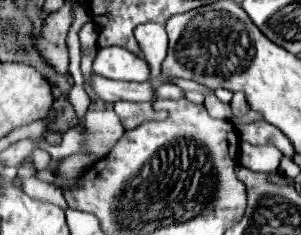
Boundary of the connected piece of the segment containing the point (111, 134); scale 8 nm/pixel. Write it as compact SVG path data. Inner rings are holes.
M88 110L86 116L80 120L80 124L84 124L84 130L76 126L64 132L62 144L50 146L46 140L38 140L36 148L46 150L54 160L62 160L70 154L76 154L82 148L102 158L110 152L114 142L124 134L122 120L114 110Z

